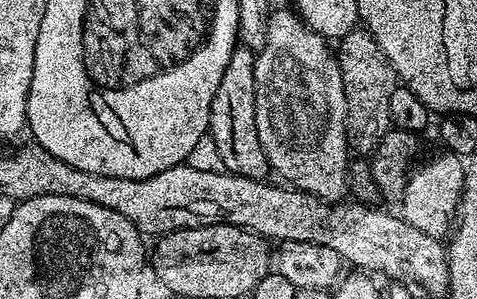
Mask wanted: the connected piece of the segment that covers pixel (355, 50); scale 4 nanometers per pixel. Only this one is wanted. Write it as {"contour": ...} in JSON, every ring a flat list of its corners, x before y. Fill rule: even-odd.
{"contour":[[361,26,355,27,354,31,337,41,336,55,340,66,340,78,344,82,349,147,358,154,373,153,374,147,392,127,390,103,392,90,400,86,399,78,388,62,384,50,376,46,376,38,372,38,372,34]]}

